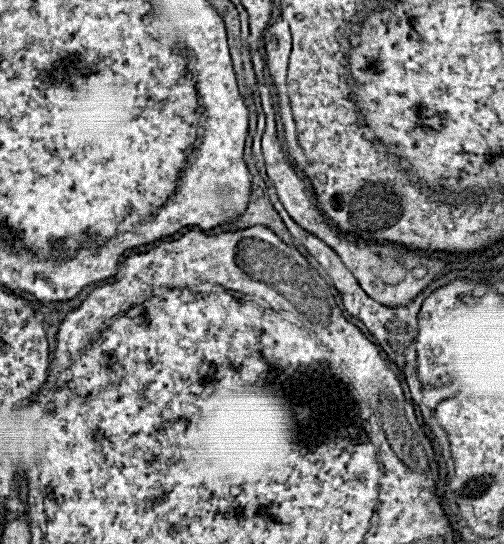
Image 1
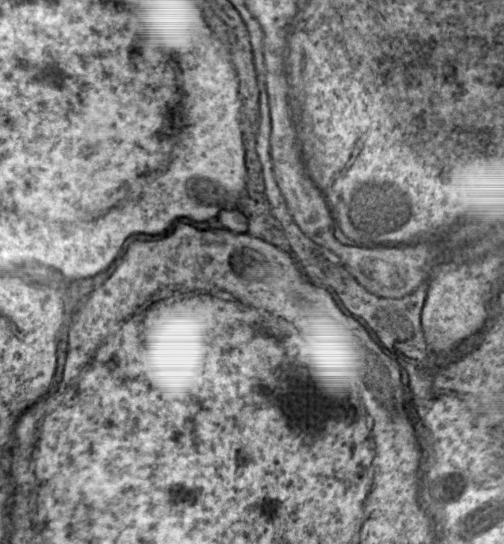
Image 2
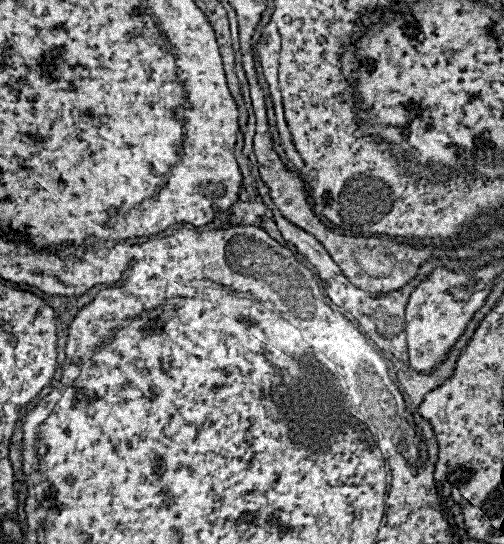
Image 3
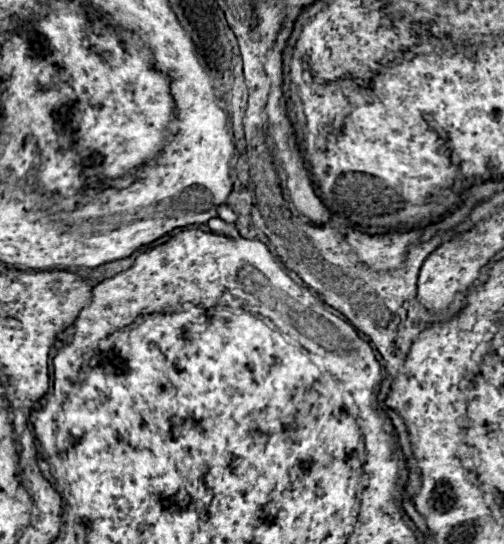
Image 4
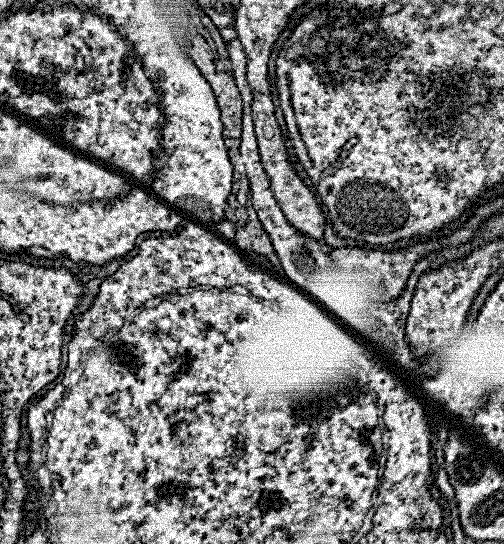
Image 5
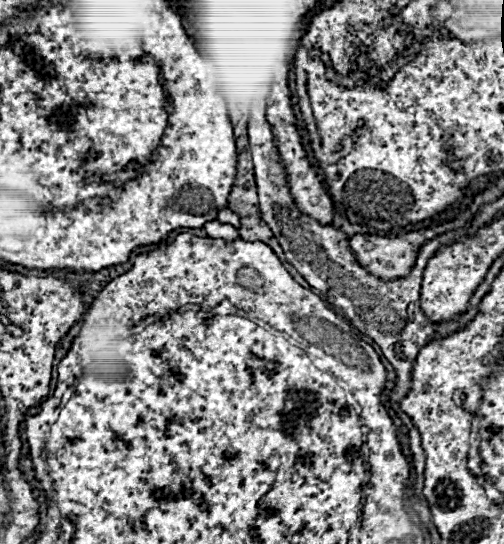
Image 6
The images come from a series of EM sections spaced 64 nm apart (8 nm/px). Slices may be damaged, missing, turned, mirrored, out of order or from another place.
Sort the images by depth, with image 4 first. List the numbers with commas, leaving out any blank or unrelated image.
4, 6, 5, 2, 3, 1

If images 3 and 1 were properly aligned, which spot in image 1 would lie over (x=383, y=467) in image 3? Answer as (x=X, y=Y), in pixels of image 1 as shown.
(x=374, y=463)

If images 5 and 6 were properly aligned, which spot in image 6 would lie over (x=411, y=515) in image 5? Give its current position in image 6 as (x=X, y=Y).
(x=398, y=533)

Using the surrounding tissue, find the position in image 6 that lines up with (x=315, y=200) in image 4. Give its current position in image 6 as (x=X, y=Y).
(x=326, y=198)

